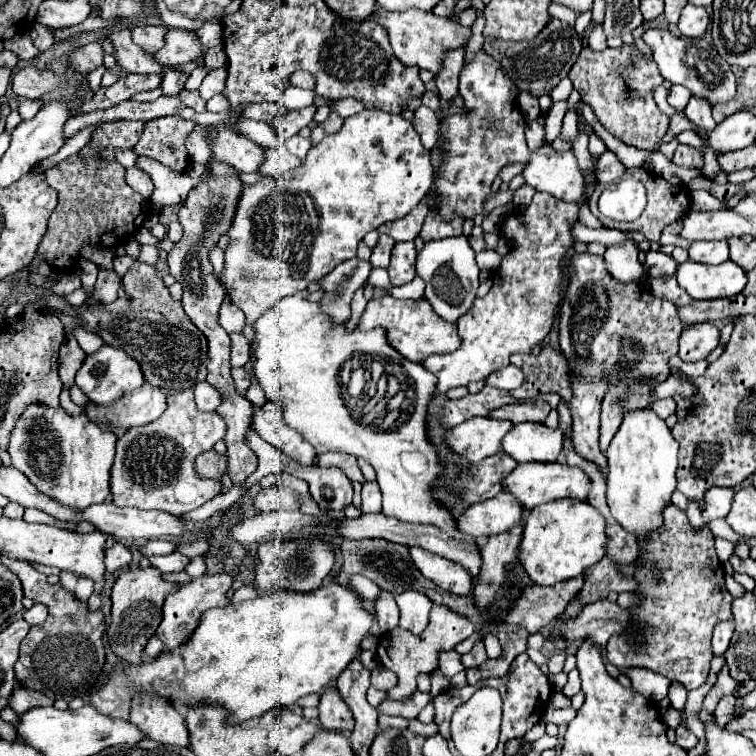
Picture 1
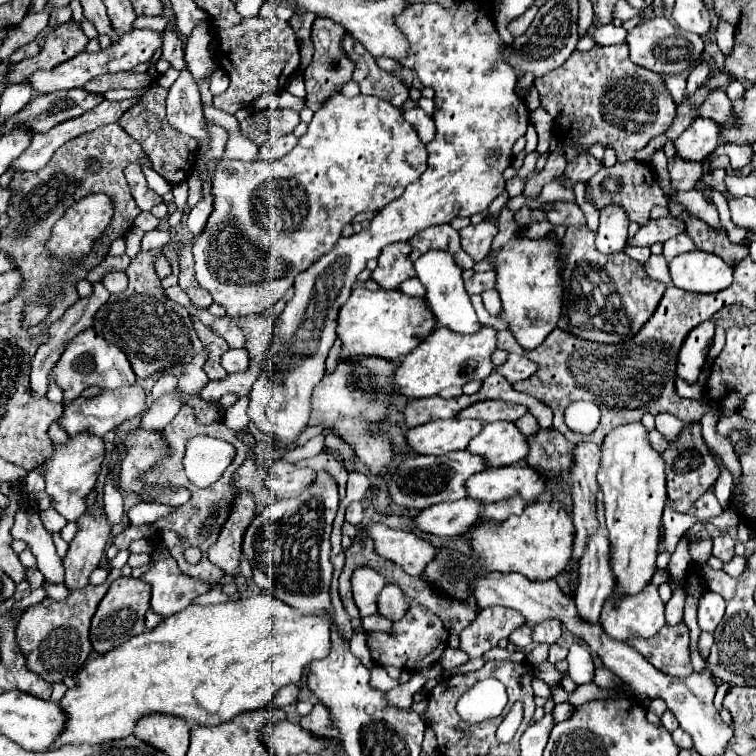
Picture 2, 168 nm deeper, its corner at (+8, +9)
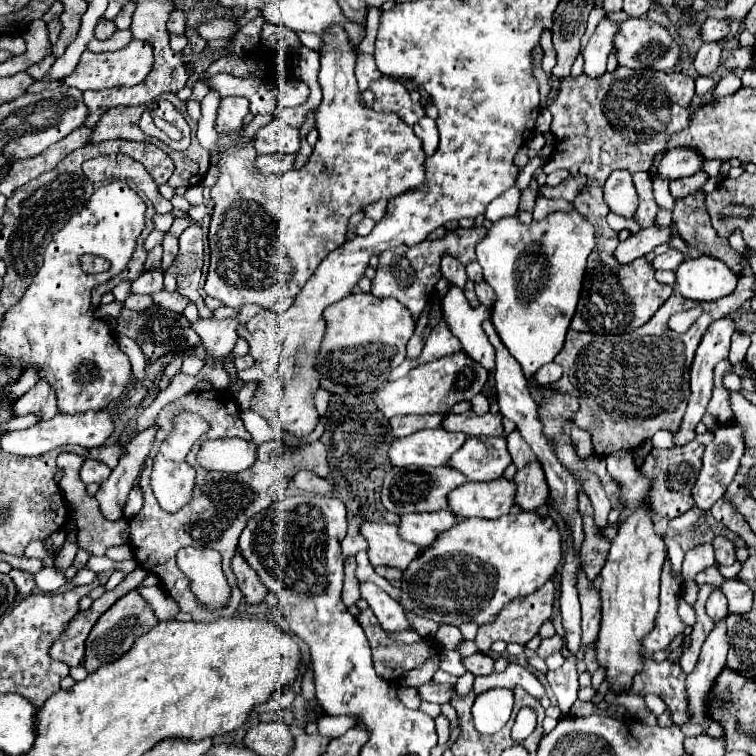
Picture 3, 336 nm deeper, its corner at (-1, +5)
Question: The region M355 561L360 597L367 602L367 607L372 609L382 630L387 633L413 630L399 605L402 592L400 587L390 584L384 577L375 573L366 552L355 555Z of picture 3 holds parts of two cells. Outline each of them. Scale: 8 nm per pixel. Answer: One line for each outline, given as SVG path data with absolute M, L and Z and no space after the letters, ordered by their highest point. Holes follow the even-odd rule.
M362 553L355 555L355 561L357 562L357 569L355 571L356 578L359 583L361 582L373 582L381 590L386 591L392 599L400 602L400 587L396 587L393 584L390 584L384 577L379 576L375 573L374 567L370 564L367 554Z
M367 581L359 583L359 591L360 597L367 602L367 607L372 609L382 630L387 633L413 630L399 602L392 599L386 591Z

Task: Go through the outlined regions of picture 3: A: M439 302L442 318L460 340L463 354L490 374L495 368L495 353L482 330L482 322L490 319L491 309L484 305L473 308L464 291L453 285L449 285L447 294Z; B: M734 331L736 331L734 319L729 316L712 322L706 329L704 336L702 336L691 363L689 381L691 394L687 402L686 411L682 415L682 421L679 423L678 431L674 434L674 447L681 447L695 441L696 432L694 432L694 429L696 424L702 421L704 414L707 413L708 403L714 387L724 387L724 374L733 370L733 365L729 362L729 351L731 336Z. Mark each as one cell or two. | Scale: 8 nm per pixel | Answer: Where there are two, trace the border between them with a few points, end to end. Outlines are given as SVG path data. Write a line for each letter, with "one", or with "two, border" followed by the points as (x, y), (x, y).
A: one
B: two, border (728, 360), (722, 359), (712, 369), (712, 381), (715, 386)

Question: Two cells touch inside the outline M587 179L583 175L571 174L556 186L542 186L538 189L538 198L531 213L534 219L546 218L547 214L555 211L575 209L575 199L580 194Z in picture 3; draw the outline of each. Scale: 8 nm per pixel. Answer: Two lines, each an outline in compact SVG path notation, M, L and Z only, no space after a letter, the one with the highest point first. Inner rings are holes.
M571 174L556 186L542 186L538 194L548 199L563 199L567 202L574 202L582 187L586 185L587 179L583 175Z
M540 195L536 198L536 204L533 208L534 210L531 214L534 219L543 219L551 212L575 209L575 203L567 202L563 199L548 199Z

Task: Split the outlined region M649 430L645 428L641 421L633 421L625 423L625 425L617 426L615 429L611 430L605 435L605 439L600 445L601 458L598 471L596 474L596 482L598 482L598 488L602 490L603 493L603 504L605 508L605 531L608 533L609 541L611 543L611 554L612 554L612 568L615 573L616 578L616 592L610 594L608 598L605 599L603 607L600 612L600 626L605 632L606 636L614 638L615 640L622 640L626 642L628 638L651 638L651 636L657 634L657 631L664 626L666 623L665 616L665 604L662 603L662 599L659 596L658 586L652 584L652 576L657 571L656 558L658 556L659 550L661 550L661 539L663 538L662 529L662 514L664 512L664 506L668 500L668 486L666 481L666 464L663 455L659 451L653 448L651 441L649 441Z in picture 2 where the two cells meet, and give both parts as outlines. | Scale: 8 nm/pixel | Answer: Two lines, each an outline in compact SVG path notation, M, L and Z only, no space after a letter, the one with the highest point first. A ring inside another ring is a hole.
M641 421L628 422L607 433L600 445L596 482L603 493L605 531L611 543L616 592L620 595L637 595L649 585L661 550L662 514L668 500L666 464L649 441L649 432Z
M649 585L637 595L620 595L614 592L605 599L600 612L600 626L606 636L626 642L628 638L651 638L666 623L665 604L659 596L658 586Z

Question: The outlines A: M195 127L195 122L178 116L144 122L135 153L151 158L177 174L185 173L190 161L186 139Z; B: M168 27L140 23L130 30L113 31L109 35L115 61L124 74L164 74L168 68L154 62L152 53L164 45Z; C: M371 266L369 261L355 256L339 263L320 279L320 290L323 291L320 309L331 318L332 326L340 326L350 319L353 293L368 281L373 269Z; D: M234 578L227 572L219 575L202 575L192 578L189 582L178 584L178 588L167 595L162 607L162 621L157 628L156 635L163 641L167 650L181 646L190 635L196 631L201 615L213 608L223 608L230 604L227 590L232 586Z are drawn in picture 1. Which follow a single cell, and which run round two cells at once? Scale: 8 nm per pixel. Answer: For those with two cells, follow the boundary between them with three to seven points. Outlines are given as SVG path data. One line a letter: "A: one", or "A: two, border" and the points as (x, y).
A: one
B: two, border (129, 30), (130, 38), (150, 55)
C: one
D: one

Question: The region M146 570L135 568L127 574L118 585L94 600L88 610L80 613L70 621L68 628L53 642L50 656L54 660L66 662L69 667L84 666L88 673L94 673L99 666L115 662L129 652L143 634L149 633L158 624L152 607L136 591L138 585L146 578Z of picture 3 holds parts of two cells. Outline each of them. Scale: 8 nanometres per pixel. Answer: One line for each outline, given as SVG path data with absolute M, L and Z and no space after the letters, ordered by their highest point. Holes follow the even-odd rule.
M135 568L133 572L127 574L118 585L110 591L105 591L102 596L94 600L88 610L80 613L70 621L68 628L53 642L50 648L50 656L54 660L66 662L69 667L83 666L86 638L88 638L92 627L98 621L98 618L120 600L131 590L136 590L138 585L146 578L146 570Z
M131 590L129 594L117 600L110 606L94 626L88 638L86 638L83 666L88 673L94 673L99 666L115 662L126 652L129 652L143 634L149 633L158 624L152 607L146 602L144 597L136 590Z

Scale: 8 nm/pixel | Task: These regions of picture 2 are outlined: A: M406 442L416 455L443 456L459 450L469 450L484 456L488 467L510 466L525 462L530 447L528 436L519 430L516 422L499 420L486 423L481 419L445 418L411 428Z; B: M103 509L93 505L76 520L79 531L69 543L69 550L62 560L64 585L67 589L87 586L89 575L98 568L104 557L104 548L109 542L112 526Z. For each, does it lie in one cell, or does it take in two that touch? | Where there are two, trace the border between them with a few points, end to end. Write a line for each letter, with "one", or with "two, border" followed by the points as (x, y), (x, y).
A: two, border (486, 423), (476, 436), (466, 449)
B: one

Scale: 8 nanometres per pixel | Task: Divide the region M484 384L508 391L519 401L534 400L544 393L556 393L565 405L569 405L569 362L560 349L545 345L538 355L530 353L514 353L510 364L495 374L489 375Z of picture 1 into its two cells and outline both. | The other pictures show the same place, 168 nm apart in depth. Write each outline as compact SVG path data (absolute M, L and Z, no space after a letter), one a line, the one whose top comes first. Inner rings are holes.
M548 344L538 355L514 353L510 364L525 374L523 385L510 392L513 398L534 400L544 393L556 393L569 405L569 362L560 349Z
M513 364L507 365L500 371L495 371L495 374L489 375L484 384L498 387L498 389L511 392L518 389L525 382L525 374Z

